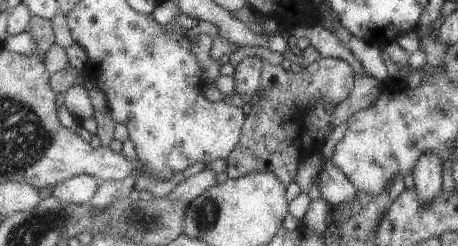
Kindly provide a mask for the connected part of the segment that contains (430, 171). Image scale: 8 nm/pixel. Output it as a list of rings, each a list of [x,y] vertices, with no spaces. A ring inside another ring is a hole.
[[[425,153],[413,169],[417,197],[423,205],[442,192],[442,163],[435,153]]]

